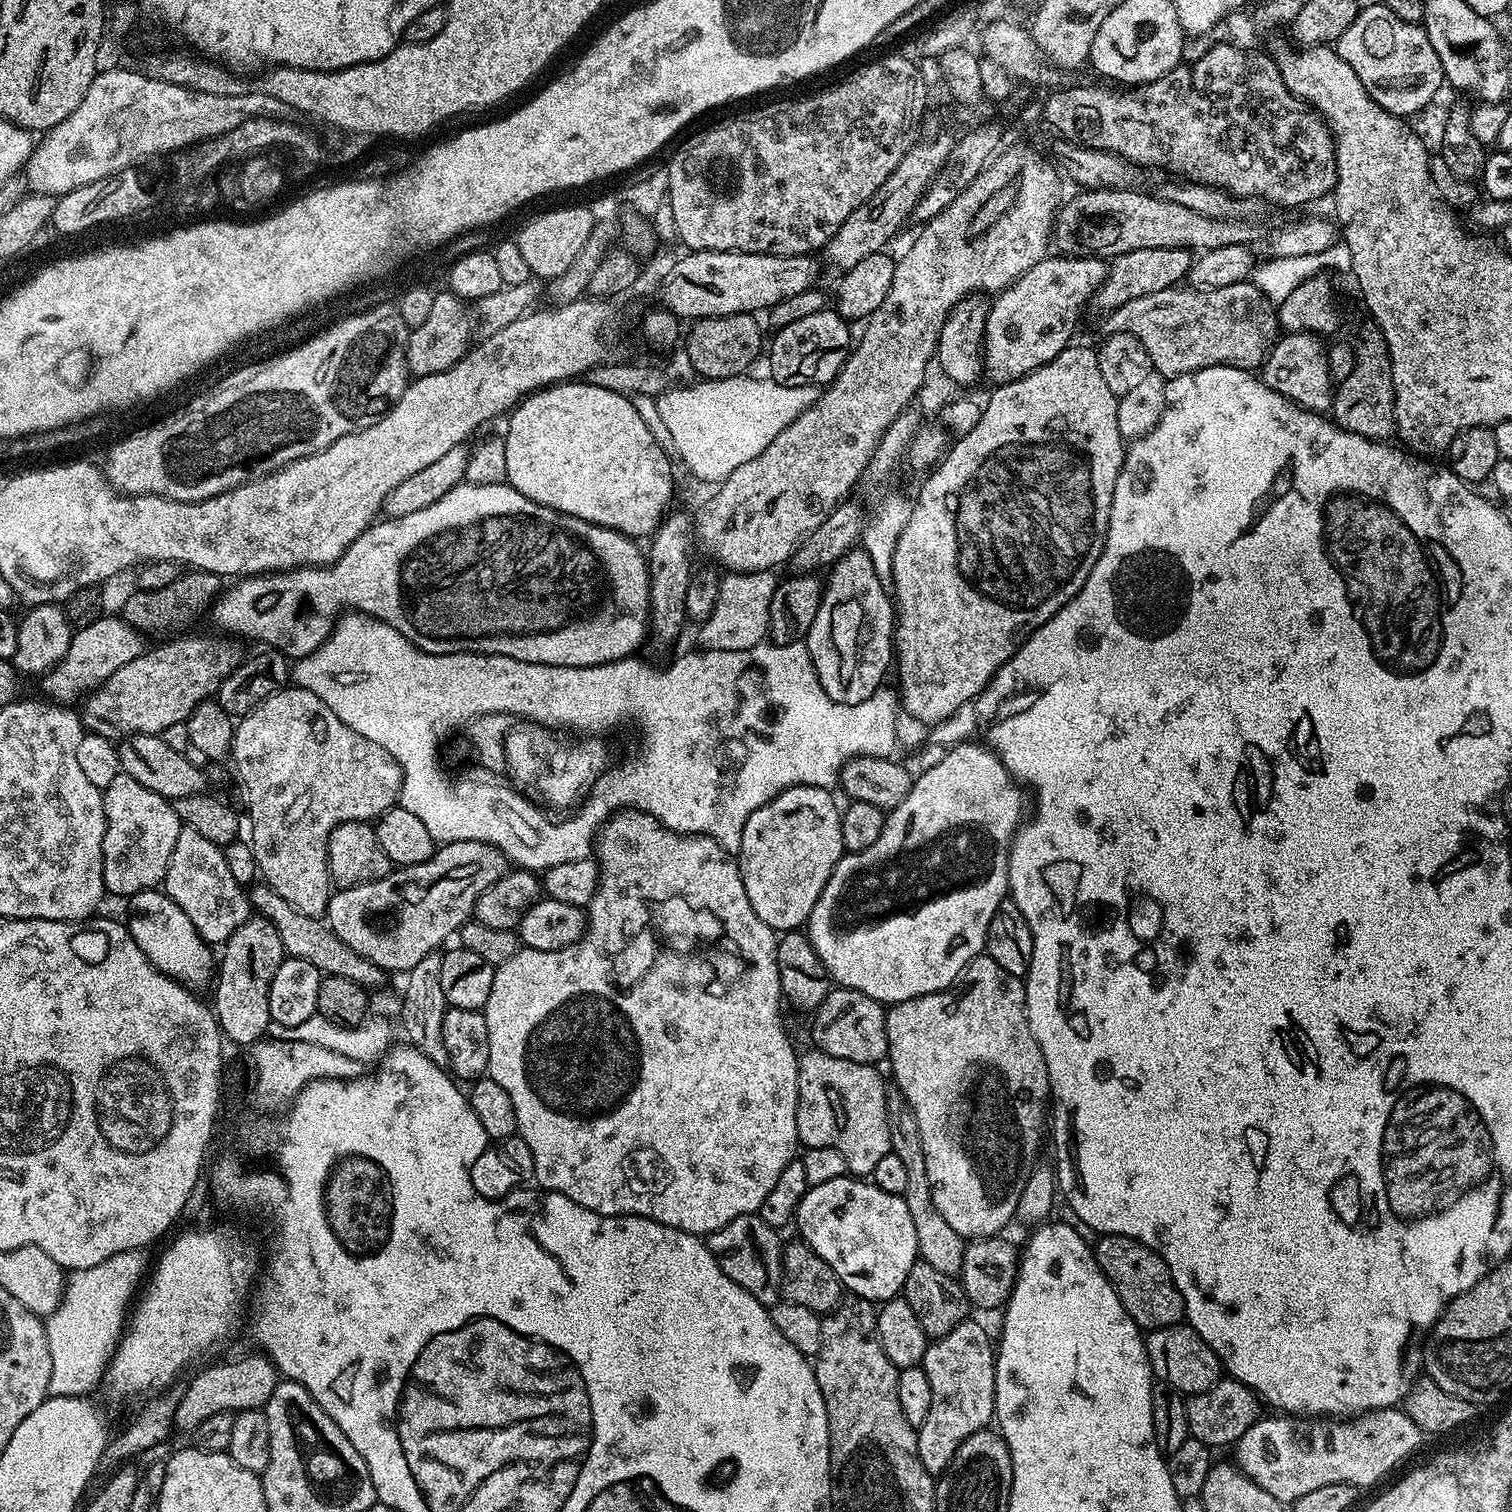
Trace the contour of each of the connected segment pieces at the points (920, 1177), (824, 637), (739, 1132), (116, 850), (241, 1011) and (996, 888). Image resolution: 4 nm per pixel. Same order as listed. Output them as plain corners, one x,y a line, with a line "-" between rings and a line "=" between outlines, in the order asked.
892,1086
886,1091
886,1122
890,1126
890,1142
892,1151
902,1158
906,1166
906,1190
903,1198
906,1210
910,1210
910,1219
914,1222
914,1238
919,1259
924,1260
934,1270
941,1274
956,1278
962,1270
964,1257
965,1237
953,1230
950,1222
938,1214
938,1206
934,1206
934,1198
930,1190
930,1178
926,1178
926,1154
922,1154
922,1137
918,1135
918,1118
914,1118
914,1110
910,1110
910,1102
900,1092
899,1088
=
856,546
845,553
837,564
832,565
827,576
828,584
826,580
822,588
820,609
818,614
814,614
814,622
806,637
808,653
822,682
822,690
826,690
835,704
866,702
866,698
870,698
870,694
885,683
884,675
890,672
890,649
894,644
894,600
885,581
874,574
870,554
866,554
863,547
=
624,810
613,815
601,827
594,840
594,856
600,866
600,881
596,883
596,893
593,894
591,902
586,905
586,927
580,943
553,952
521,947
520,951
514,954
514,958
510,958
496,968
494,986
490,986
490,998
486,998
482,1009
486,1018
486,1030
490,1034
490,1062
487,1075
494,1082
498,1082
498,1086
502,1086
506,1094
510,1094
510,1102
514,1102
516,1131
524,1139
526,1146
530,1146
530,1154
534,1154
534,1170
536,1171
534,1180
541,1189
560,1192
566,1198
586,1206
586,1210
594,1210
603,1216
641,1216
688,1232
691,1236
704,1238
708,1233
726,1226
726,1222
734,1222
734,1218
759,1213
762,1202
766,1202
766,1194
774,1190
774,1182
778,1182
782,1170
786,1170
788,1163
797,1159
798,1156
800,1135
796,1125
796,1107
798,1106
800,1066
798,1052
792,1049
792,1040
788,1037
783,1022
780,1021
782,993
776,961
778,936
770,926
766,926
766,922
762,922
762,918
758,918
758,914
754,914
754,906
750,906
750,898
746,898
744,893
739,863
730,858
729,853
725,852
720,844
716,840
711,840
709,836
681,836
679,832
672,832
669,828
665,828
660,821
655,820
643,810
=
119,772
103,793
106,834
102,838
102,870
105,889
111,895
113,892
116,896
131,898
163,885
170,854
174,854
182,827
173,801
142,786
142,782
130,778
125,772
=
259,914
249,915
245,924
240,926
230,938
222,945
224,957
219,957
218,971
214,976
214,989
216,988
216,1004
214,1011
216,1022
225,1041
233,1040
236,1044
252,1046
257,1041
265,1039
269,1031
272,1019
270,1018
270,982
274,982
274,974
278,974
278,966
286,959
286,953
282,946
282,938
278,938
278,932
274,930
272,923
=
965,742
949,747
937,764
930,765
921,776
917,775
913,779
910,794
906,794
904,801
887,813
878,842
874,842
874,846
866,846
866,850
861,852
849,852
843,855
836,863
836,869
830,874
810,914
806,935
814,946
818,958
822,958
829,977
839,987
862,990
862,994
879,1000
885,1006
901,1004
910,998
925,996
931,992
942,992
945,988
953,987
961,979
969,962
985,951
990,918
994,918
994,910
998,910
1000,903
1009,895
1008,849
1012,847
1012,837
1016,835
1018,825
1021,823
1021,789
1017,781
1013,780
1010,773
1004,769
1003,762
991,747
983,743
982,745
974,743

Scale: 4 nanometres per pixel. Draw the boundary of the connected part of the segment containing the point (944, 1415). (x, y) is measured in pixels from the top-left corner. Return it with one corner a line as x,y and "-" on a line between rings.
972,1318
963,1320
961,1324
954,1326
954,1330
950,1330
950,1334
946,1334
937,1340
932,1340
924,1355
922,1366
926,1370
926,1378
930,1378
930,1414
926,1414
926,1422
922,1422
922,1426
918,1429
916,1437
918,1438
918,1454
922,1458
922,1466
926,1466
926,1470
933,1474
945,1472
948,1469
948,1463
954,1458
958,1446
962,1446
962,1442
966,1442
966,1438
970,1438
970,1434
989,1427
993,1423
996,1414
996,1353
994,1351
994,1340
993,1337
991,1340
988,1337
987,1330
982,1325
975,1324
974,1320

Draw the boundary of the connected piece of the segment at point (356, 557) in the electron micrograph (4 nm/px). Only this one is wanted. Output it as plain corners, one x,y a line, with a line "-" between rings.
461,482
451,488
434,506
426,506
426,510
417,510
415,514
406,514
395,518
384,518
373,523
372,527
358,537
331,566
309,566
294,568
287,572
273,572
249,576
241,579
232,589
225,591
210,609
210,617
221,628
221,633
229,637
241,636
244,640
257,640
269,649
283,652
285,657
299,658
308,656
318,646
326,642
332,633
336,621
345,615
347,608
361,608
365,617
380,620
384,624
394,626
415,648
429,652
435,656
458,654
459,652
481,652
484,656
505,656
518,658
531,664
553,664
554,666
574,666
585,668
595,664
605,664
611,660
622,660
633,655
632,652
649,631
648,599
648,561
637,541
624,536
613,528
603,528
597,524
586,522
577,516
548,508
545,504
526,498
517,488
505,482
502,484
470,484

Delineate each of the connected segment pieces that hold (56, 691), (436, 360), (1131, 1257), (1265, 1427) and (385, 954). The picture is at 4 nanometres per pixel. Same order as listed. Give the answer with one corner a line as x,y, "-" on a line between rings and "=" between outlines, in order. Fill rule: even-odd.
104,614
85,628
75,629
66,654
53,663
56,665
53,666
52,673
44,680
43,695
51,698
57,705
72,706
76,699
79,701
95,692
106,682
106,678
110,678
110,674
114,674
114,670
122,670
126,662
134,662
134,658
138,658
146,648
146,644
140,640
143,640
141,633
119,615
=
450,290
437,291
433,298
433,305
426,322
422,326
411,329
408,333
406,358
408,371
413,377
438,374
442,370
450,370
473,347
472,331
477,331
478,320
467,303
455,296
=
1101,1235
1094,1244
1094,1255
1102,1274
1114,1286
1126,1314
1141,1330
1168,1328
1185,1319
1184,1299
1168,1264
1150,1246
1129,1236
=
1399,1407
1378,1408
1375,1412
1366,1412
1359,1416
1351,1418
1297,1418
1292,1414
1272,1414
1272,1417
1261,1418
1250,1426
1250,1430
1246,1430
1246,1434
1242,1434
1242,1438
1237,1440
1234,1445
1236,1457
1235,1463
1240,1471
1246,1473
1249,1478
1258,1486
1262,1486
1262,1490
1266,1490
1270,1494
1274,1494
1274,1498
1279,1500
1281,1504
1288,1506
1295,1502
1298,1498
1302,1498
1306,1494
1311,1494
1313,1490
1319,1490
1321,1486
1334,1486
1335,1484
1350,1484
1353,1486
1361,1486
1360,1484
1376,1484
1391,1468
1396,1468
1416,1447
1420,1444
1422,1433
1420,1428
1408,1417
1407,1412
=
471,840
440,844
426,862
397,867
378,882
366,882
362,886
333,891
328,898
326,923
340,941
350,946
350,950
362,954
362,958
374,962
379,968
383,968
385,973
406,974
411,968
418,966
422,958
443,949
449,943
447,940
451,936
453,939
467,920
473,919
476,899
491,884
503,878
508,871
510,871
508,857
502,850
486,842

